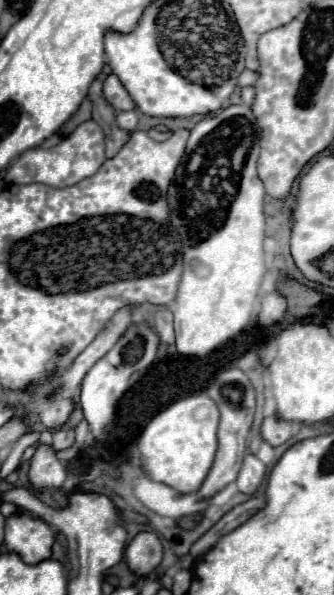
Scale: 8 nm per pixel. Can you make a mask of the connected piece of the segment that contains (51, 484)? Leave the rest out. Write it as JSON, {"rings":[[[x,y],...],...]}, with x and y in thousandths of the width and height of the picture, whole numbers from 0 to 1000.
{"rings":[[[114,751],[102,768],[90,771],[90,788],[84,788],[84,808],[102,829],[126,825],[156,825],[186,818],[198,805],[198,785],[174,775],[162,765],[156,751]]]}

